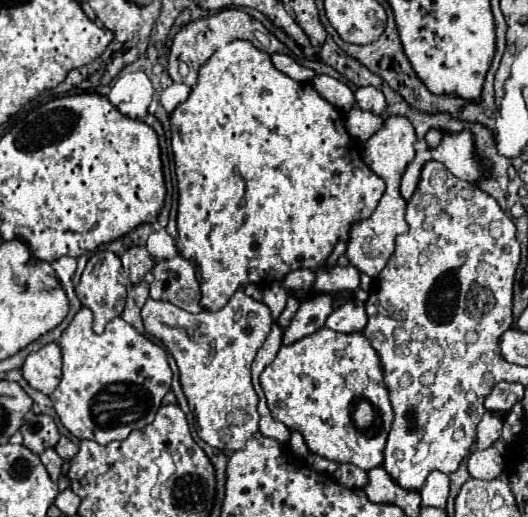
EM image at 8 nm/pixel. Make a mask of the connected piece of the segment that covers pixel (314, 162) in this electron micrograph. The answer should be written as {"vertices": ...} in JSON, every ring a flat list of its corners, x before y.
{"vertices":[[235,40,221,46,201,68,197,84,193,86,189,98,181,102,171,114,171,146,175,156,175,174,177,174,177,188,179,188,179,210,177,210,177,248,183,258,195,264,199,288,201,288,201,308,207,312,221,310,227,300,237,292,243,290,247,284,259,284,259,288,271,286,271,282,283,282,283,278,299,268,309,268,317,272,327,256,333,252,339,240,349,242,349,230,355,222,367,220,379,198,383,198,383,180,363,162,361,148,353,148,353,140,343,126,343,116,333,104,323,100,319,92,309,82,295,82,281,70,275,70,271,56,263,54,263,50,255,48,251,42]]}

